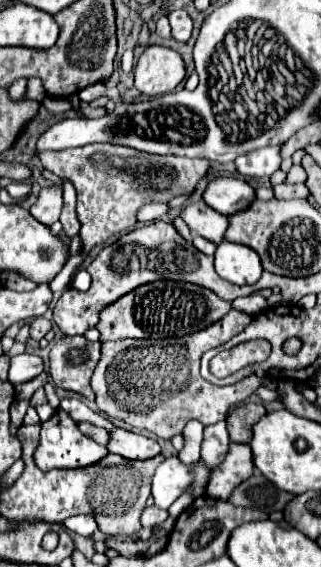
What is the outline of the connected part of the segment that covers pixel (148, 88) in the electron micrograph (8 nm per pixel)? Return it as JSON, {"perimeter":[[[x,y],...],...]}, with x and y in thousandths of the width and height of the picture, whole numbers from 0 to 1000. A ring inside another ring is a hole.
{"perimeter":[[[458,81],[421,116],[421,155],[452,169],[502,169],[576,138],[576,113],[520,81]]]}

